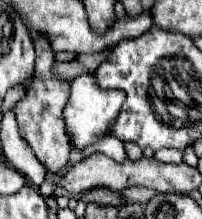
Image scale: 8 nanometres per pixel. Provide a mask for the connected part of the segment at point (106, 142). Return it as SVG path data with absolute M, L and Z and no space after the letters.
M105 137L105 139L102 139L99 143L95 143L95 145L78 150L78 153L83 158L89 157L96 152L101 152L111 157L117 163L124 163L128 159L123 142L116 137Z

